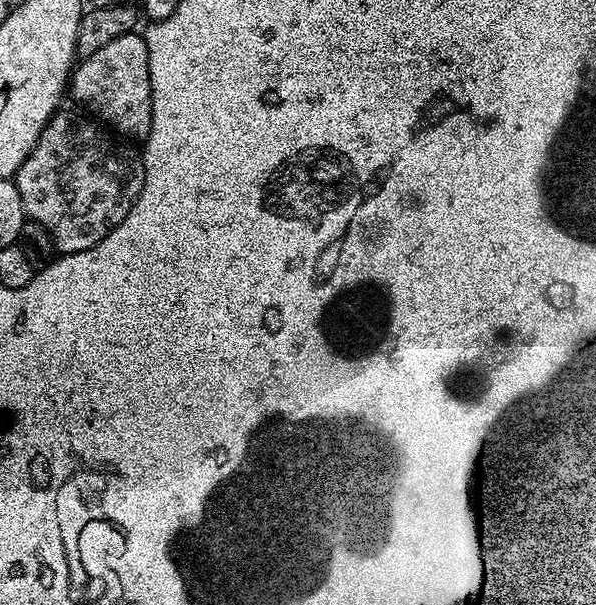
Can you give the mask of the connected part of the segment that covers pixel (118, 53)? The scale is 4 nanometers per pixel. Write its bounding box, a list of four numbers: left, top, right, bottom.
[69,39,153,139]

